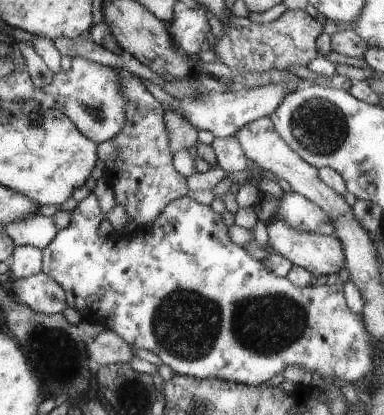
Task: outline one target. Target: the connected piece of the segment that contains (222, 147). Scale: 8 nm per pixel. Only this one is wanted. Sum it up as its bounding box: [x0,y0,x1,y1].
[211,137,247,174]

